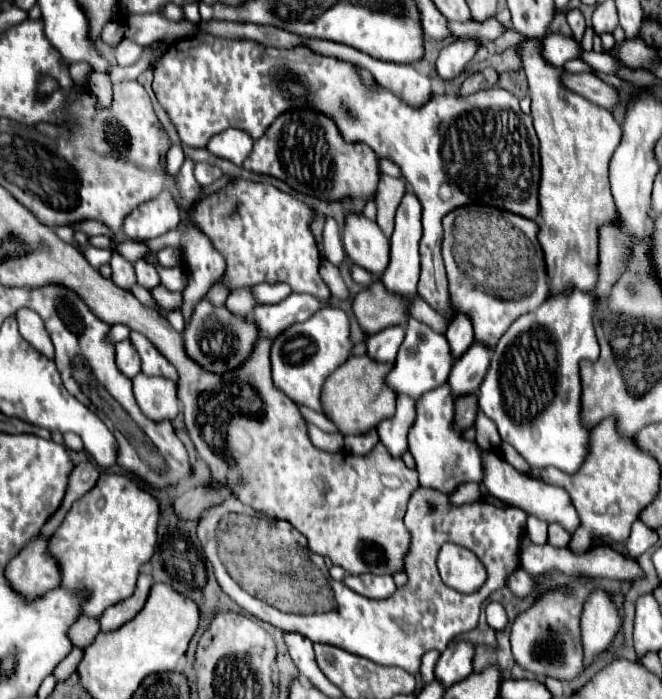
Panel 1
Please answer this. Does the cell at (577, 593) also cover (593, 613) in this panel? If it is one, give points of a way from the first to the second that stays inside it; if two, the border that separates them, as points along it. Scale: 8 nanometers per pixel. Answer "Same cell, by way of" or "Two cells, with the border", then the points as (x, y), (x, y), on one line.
Two cells, with the border (577, 631), (580, 627), (580, 620), (584, 602), (586, 601), (586, 598), (588, 598), (588, 596), (591, 595), (591, 593), (596, 589)

